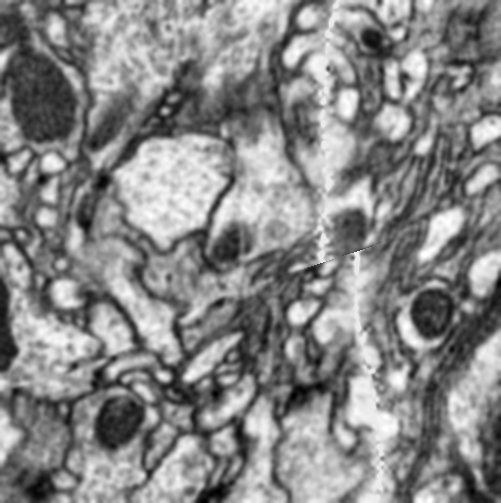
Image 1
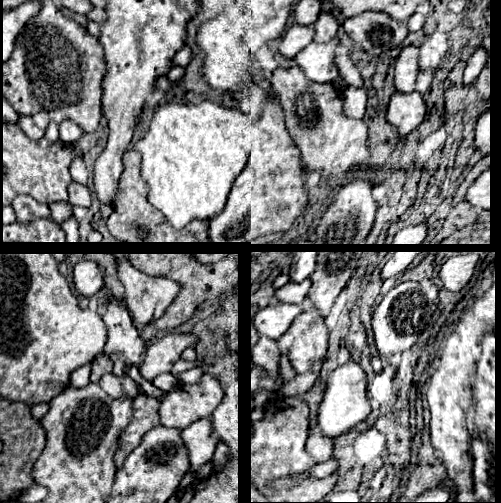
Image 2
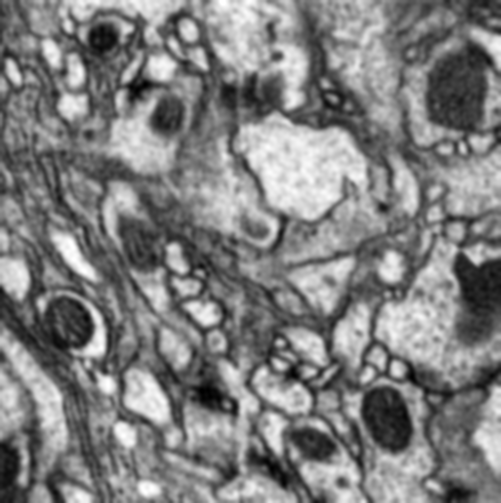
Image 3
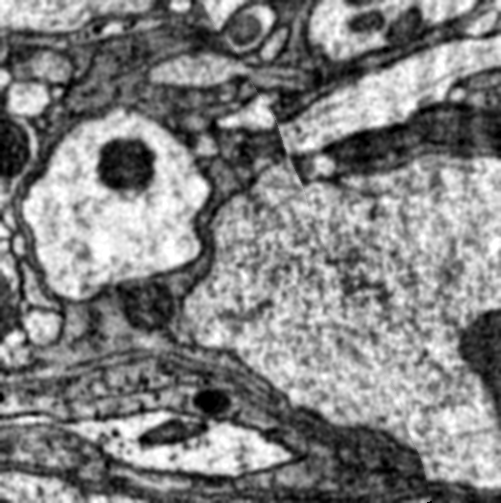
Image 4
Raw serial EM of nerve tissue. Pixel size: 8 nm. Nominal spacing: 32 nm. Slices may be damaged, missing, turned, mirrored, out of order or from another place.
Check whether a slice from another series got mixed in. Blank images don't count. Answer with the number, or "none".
4

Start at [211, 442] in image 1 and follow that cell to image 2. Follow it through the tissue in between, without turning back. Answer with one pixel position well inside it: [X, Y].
[201, 440]

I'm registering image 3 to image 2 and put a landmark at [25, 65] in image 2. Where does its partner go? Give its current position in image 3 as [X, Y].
[484, 85]

